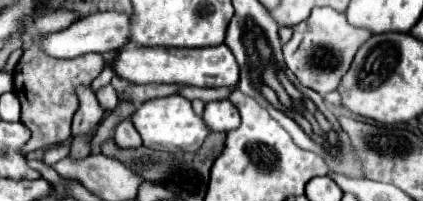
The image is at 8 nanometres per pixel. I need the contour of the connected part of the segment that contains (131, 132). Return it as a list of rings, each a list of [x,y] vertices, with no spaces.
[[[124,120],[124,122],[118,124],[114,140],[116,140],[116,144],[118,144],[120,148],[138,148],[138,146],[142,146],[142,138],[140,138],[140,134],[134,130],[134,126],[132,126],[130,120]]]

